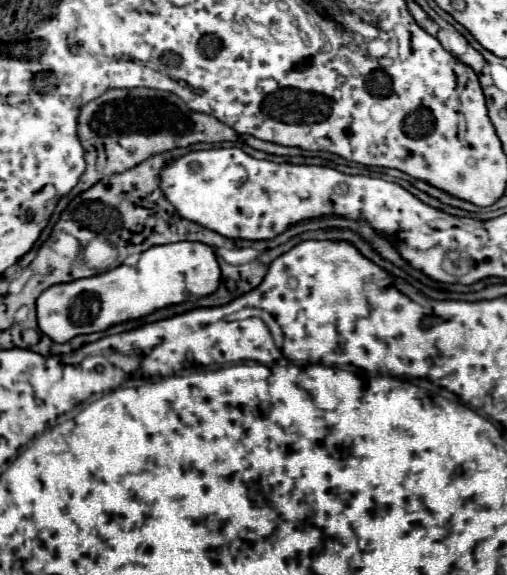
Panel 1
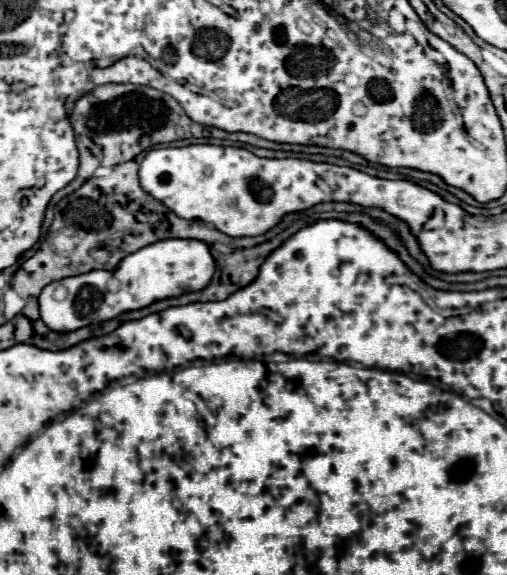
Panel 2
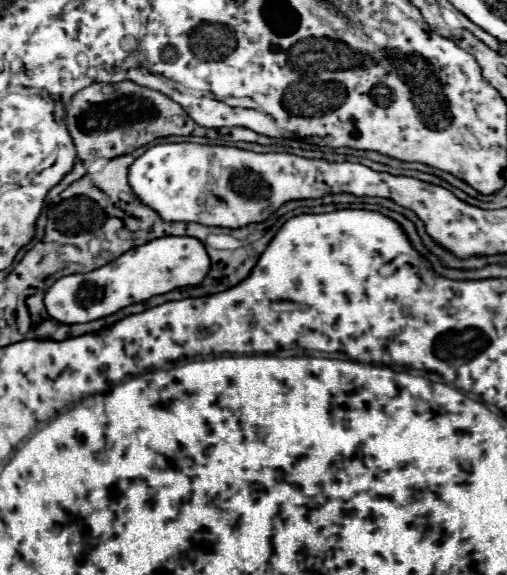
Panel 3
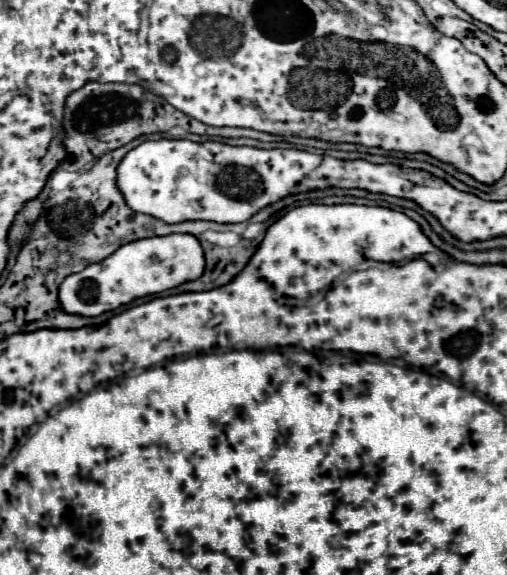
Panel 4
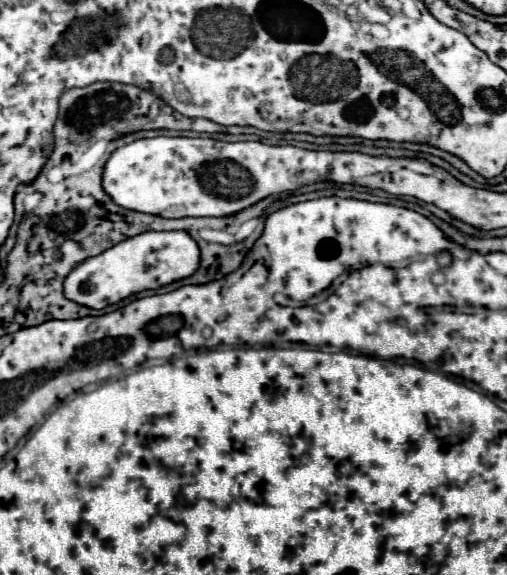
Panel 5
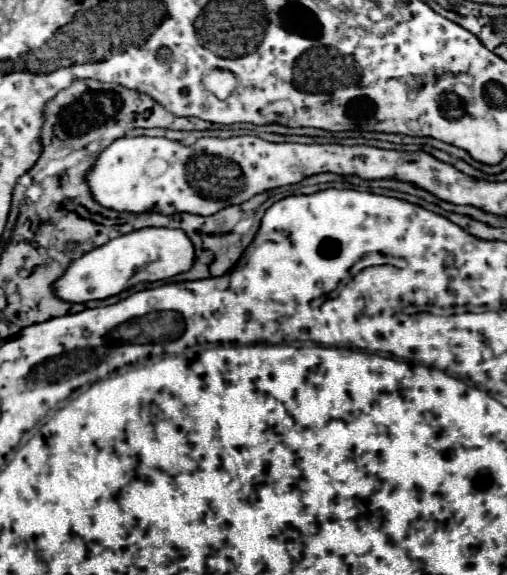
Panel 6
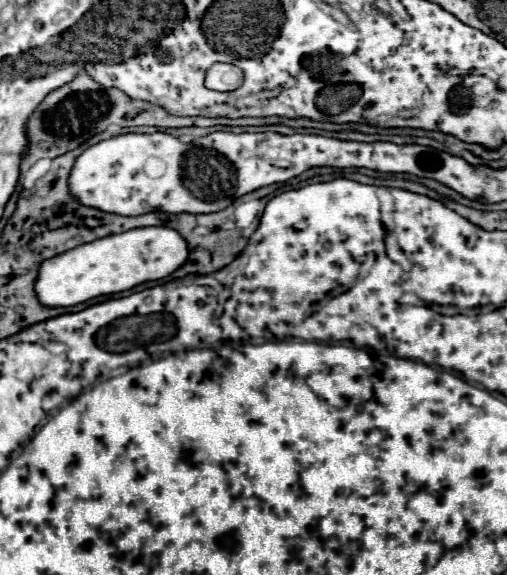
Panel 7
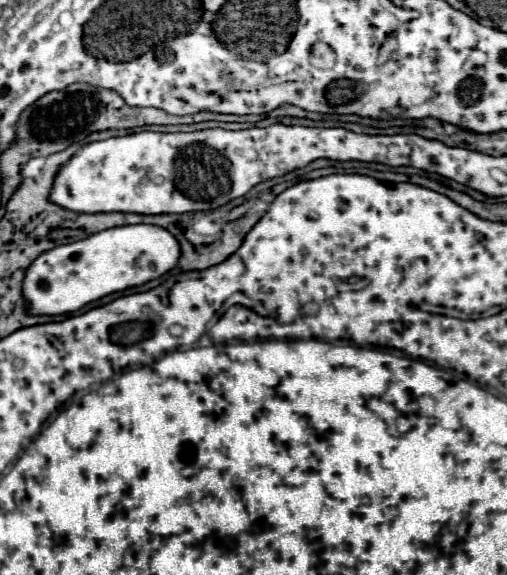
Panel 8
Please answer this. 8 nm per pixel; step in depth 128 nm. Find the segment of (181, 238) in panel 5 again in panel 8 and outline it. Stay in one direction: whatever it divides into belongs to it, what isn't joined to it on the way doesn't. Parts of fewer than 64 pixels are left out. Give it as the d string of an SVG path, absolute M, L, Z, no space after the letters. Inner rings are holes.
M136 224L102 230L72 244L56 246L28 268L24 278L24 298L30 314L68 314L80 310L84 304L102 296L122 292L126 288L142 286L150 280L170 272L180 260L178 240L160 226Z

